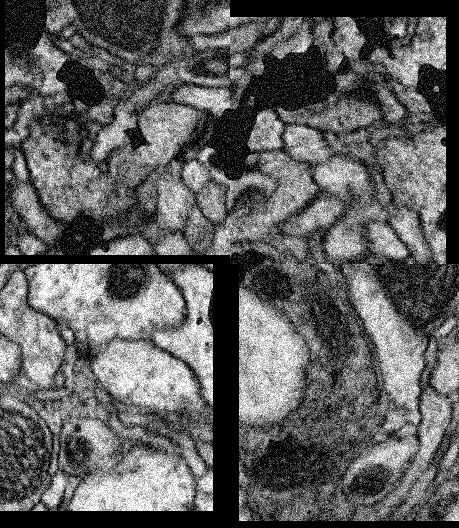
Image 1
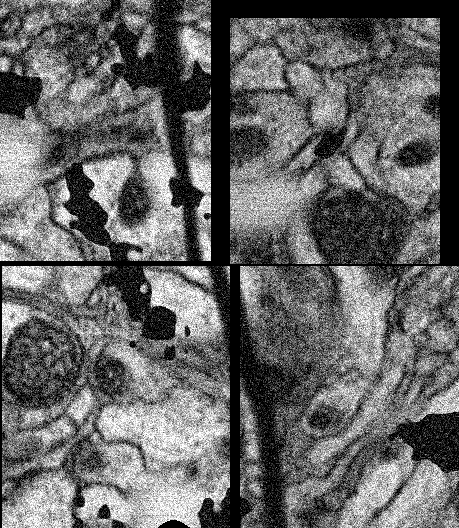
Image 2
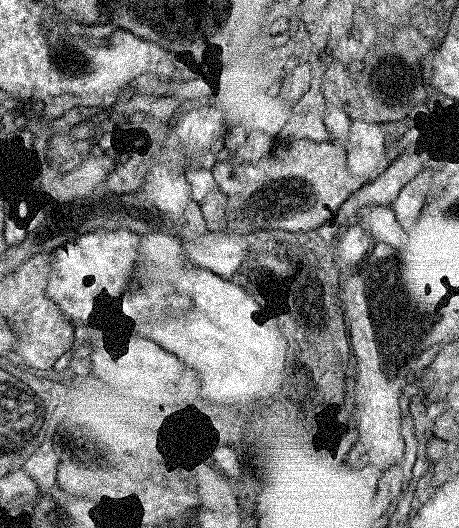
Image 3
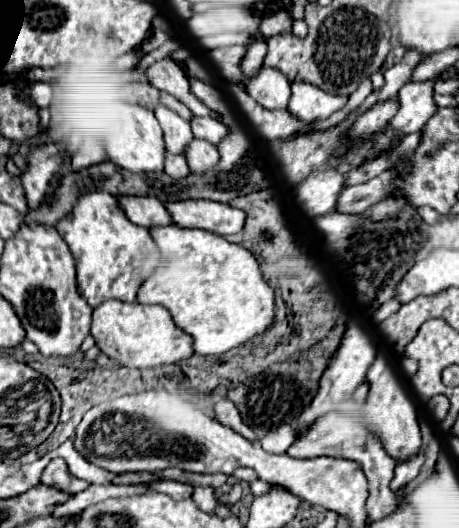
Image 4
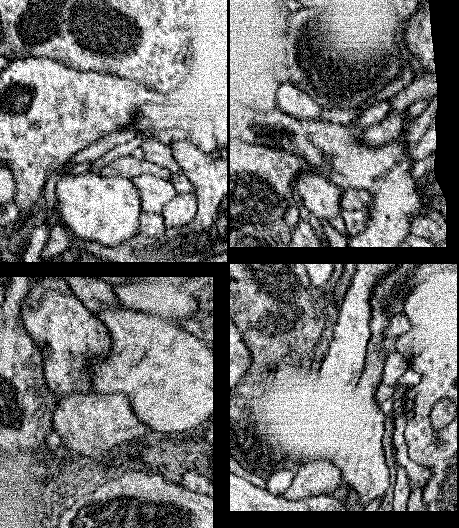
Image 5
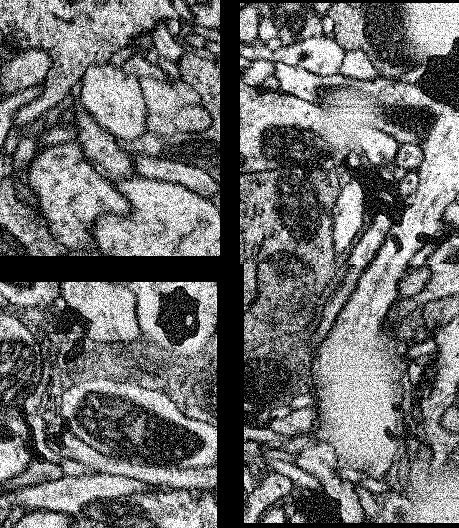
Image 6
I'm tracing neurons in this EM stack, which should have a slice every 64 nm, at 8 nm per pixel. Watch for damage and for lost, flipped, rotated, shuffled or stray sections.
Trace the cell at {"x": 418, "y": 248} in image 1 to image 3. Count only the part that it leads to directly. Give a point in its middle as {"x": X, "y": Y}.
{"x": 413, "y": 197}

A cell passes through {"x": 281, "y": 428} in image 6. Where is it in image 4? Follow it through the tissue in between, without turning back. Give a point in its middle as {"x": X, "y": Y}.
{"x": 336, "y": 435}

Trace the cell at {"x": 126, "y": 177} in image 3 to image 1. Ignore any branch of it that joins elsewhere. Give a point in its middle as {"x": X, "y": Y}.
{"x": 165, "y": 127}

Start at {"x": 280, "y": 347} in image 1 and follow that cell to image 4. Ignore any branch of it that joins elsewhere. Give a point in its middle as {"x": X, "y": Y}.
{"x": 209, "y": 283}

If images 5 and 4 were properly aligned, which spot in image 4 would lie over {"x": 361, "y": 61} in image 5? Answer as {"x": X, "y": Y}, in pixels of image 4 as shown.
{"x": 363, "y": 45}

